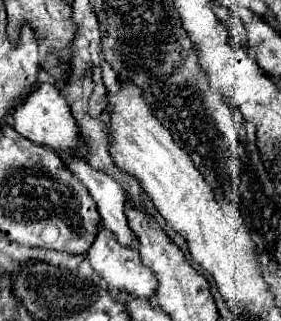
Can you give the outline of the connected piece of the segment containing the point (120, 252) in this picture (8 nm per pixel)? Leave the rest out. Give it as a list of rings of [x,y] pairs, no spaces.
[[[102,225],[98,227],[98,239],[94,239],[86,257],[92,263],[92,267],[108,281],[110,291],[124,289],[124,291],[132,293],[134,297],[152,297],[156,293],[158,281],[156,281],[154,273],[146,265],[142,265],[138,249],[118,247],[118,241],[114,241],[114,235],[110,235],[110,231],[106,231],[106,227],[102,227]]]

